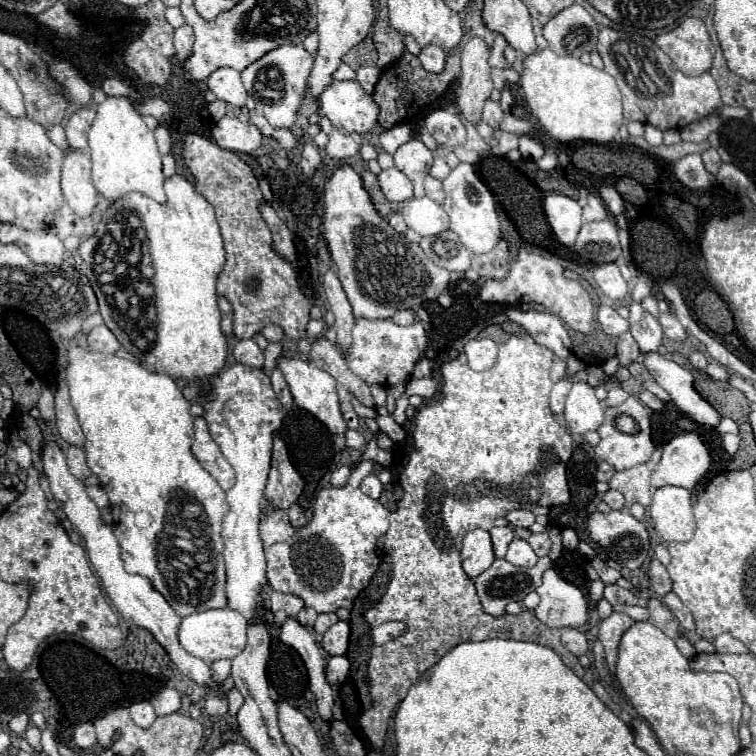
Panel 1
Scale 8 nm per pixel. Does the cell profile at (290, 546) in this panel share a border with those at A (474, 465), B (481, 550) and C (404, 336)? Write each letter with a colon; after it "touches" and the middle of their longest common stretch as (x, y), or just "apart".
A: touches (387, 530)
B: apart
C: apart

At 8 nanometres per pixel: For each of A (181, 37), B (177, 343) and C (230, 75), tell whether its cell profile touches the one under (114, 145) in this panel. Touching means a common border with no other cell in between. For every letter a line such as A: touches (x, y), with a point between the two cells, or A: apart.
A: apart
B: touches (146, 195)
C: apart

